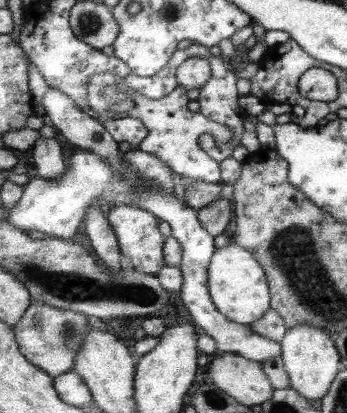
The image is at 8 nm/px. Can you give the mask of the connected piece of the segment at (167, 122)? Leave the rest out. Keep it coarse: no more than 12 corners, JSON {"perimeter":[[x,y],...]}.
{"perimeter":[[187,90],[137,102],[133,116],[155,154],[183,178],[223,182],[203,134],[235,144],[235,132],[189,110]]}

